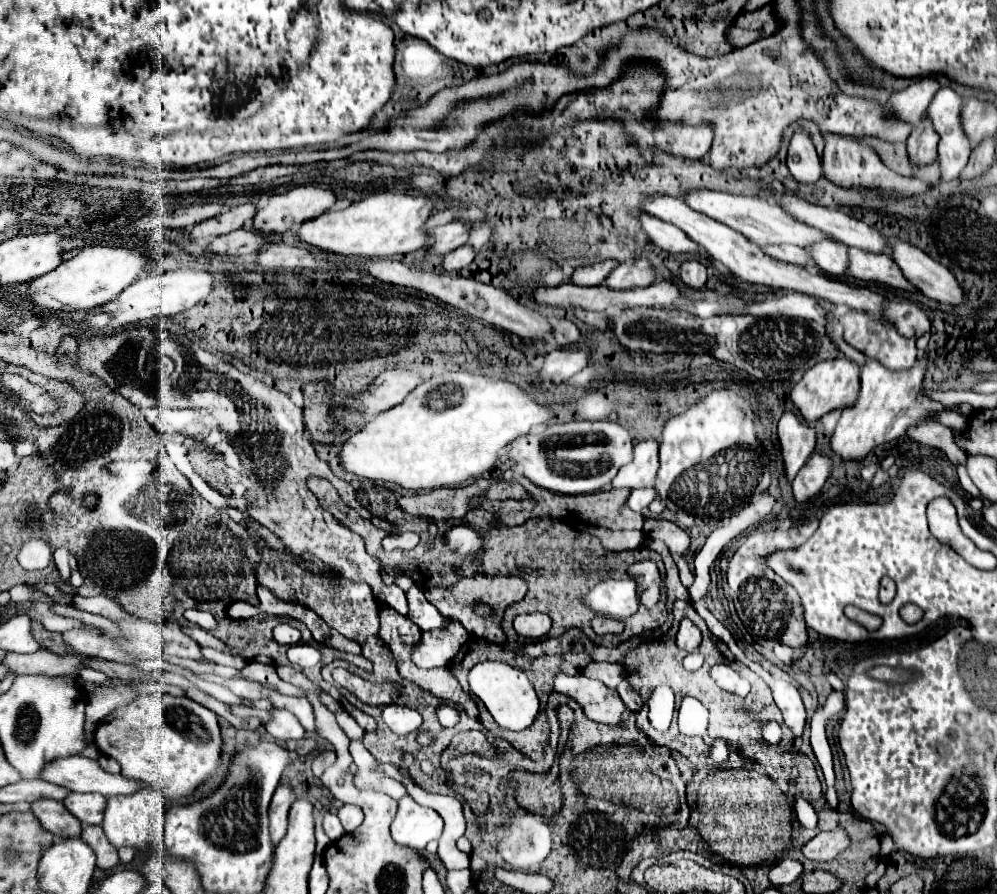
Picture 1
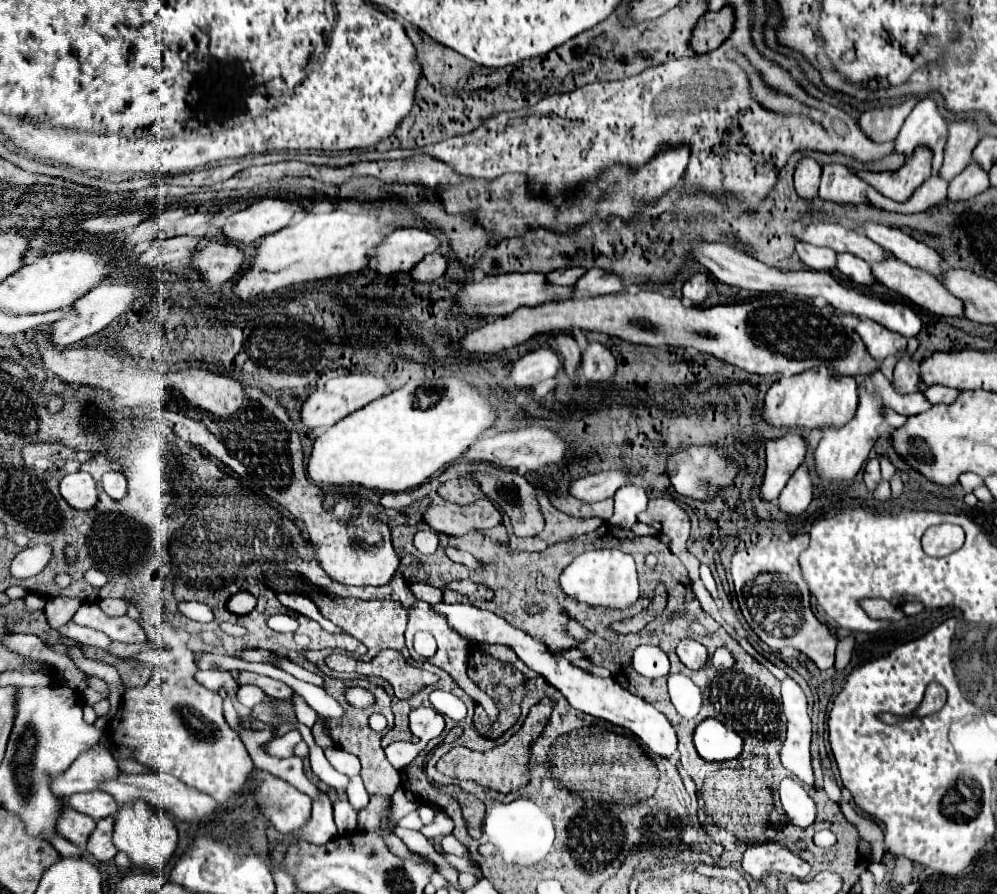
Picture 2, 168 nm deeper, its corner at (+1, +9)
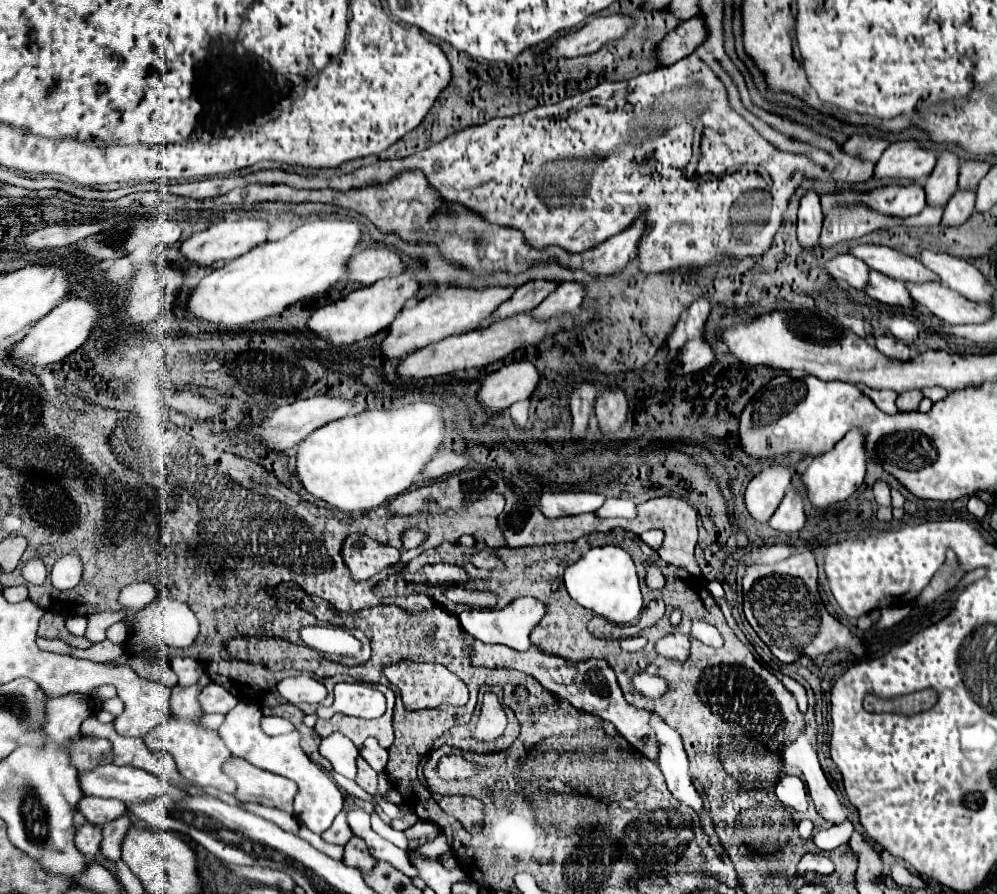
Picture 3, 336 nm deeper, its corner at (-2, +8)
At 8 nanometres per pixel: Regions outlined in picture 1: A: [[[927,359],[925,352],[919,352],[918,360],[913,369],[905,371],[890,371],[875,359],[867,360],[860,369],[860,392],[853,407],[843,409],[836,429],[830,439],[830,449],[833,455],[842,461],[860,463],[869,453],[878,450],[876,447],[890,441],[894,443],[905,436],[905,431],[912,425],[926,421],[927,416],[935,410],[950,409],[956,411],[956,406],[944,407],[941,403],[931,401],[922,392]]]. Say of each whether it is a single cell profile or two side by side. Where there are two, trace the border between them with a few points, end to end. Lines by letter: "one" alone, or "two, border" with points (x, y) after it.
A: one

